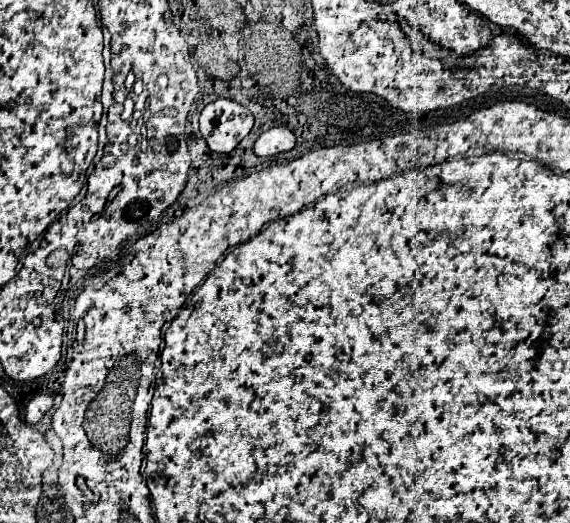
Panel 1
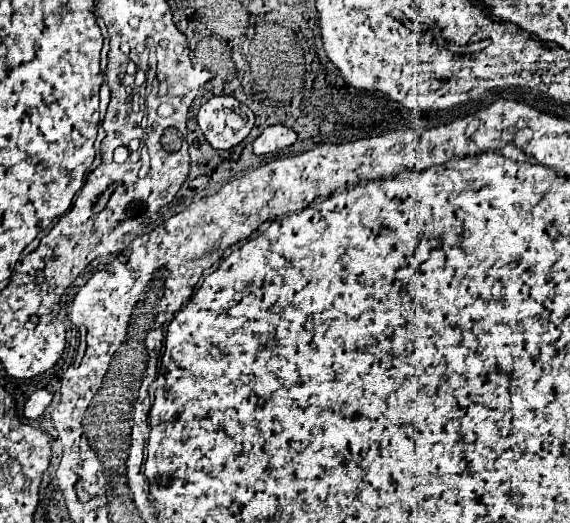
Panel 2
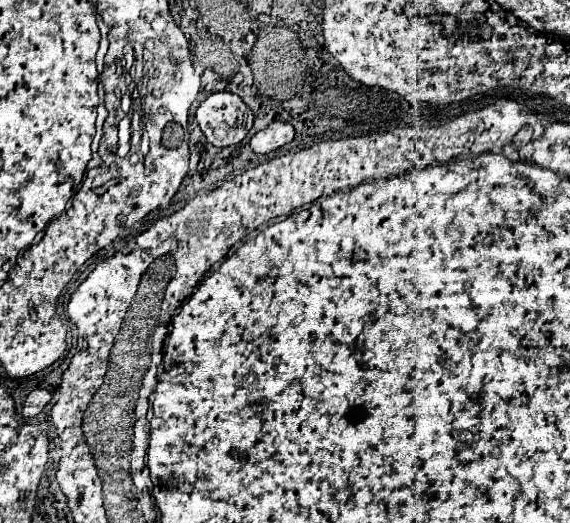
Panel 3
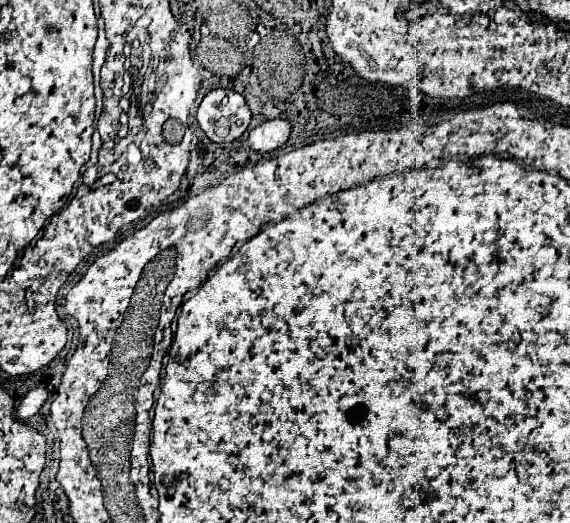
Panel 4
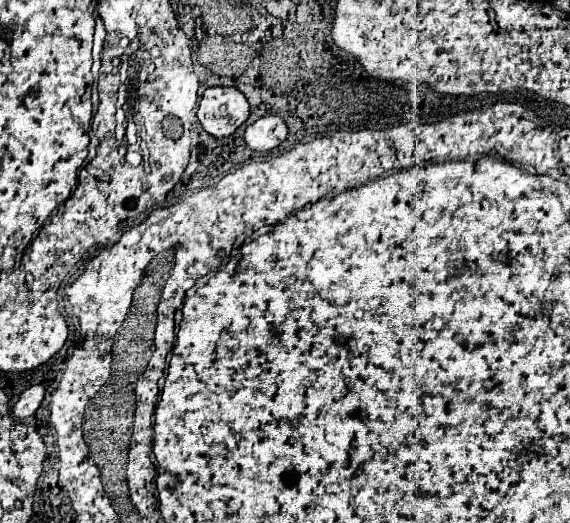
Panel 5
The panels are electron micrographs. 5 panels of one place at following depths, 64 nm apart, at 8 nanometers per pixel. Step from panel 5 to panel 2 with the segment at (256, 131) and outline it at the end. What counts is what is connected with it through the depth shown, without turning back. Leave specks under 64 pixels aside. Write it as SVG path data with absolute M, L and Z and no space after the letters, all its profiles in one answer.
M276 124L268 126L256 140L254 140L254 154L272 154L276 150L282 150L286 146L292 146L296 142L296 132L288 126Z

